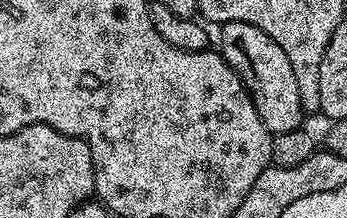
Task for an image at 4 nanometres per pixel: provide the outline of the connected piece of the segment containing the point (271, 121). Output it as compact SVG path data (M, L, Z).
M226 22L220 30L219 52L243 80L270 134L302 129L303 111L299 100L299 84L295 80L295 68L291 68L291 60L287 60L287 52L283 52L283 48L279 48L279 44L275 44L275 40L267 36L267 32L255 28L255 24Z

